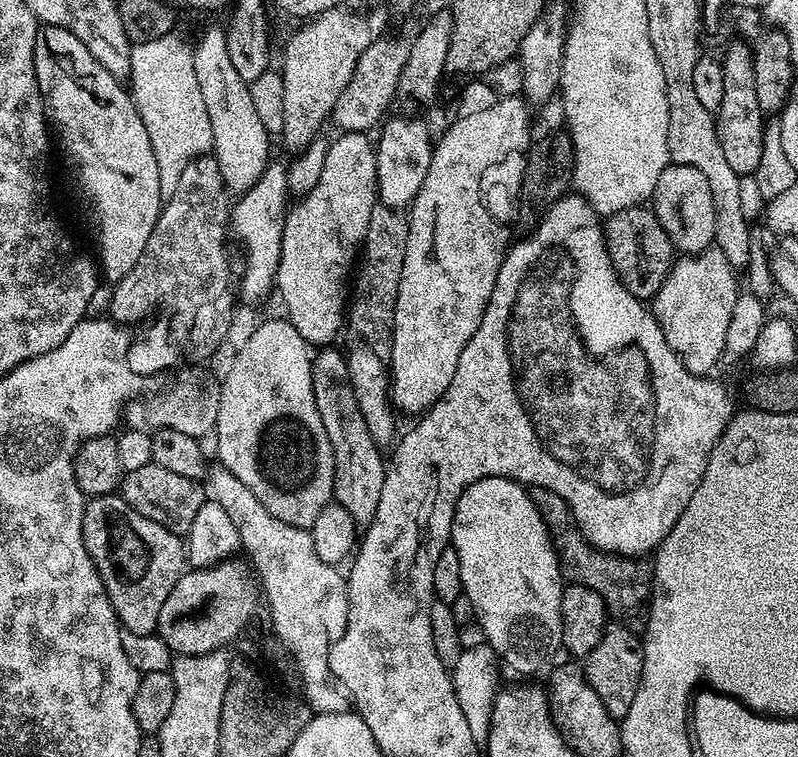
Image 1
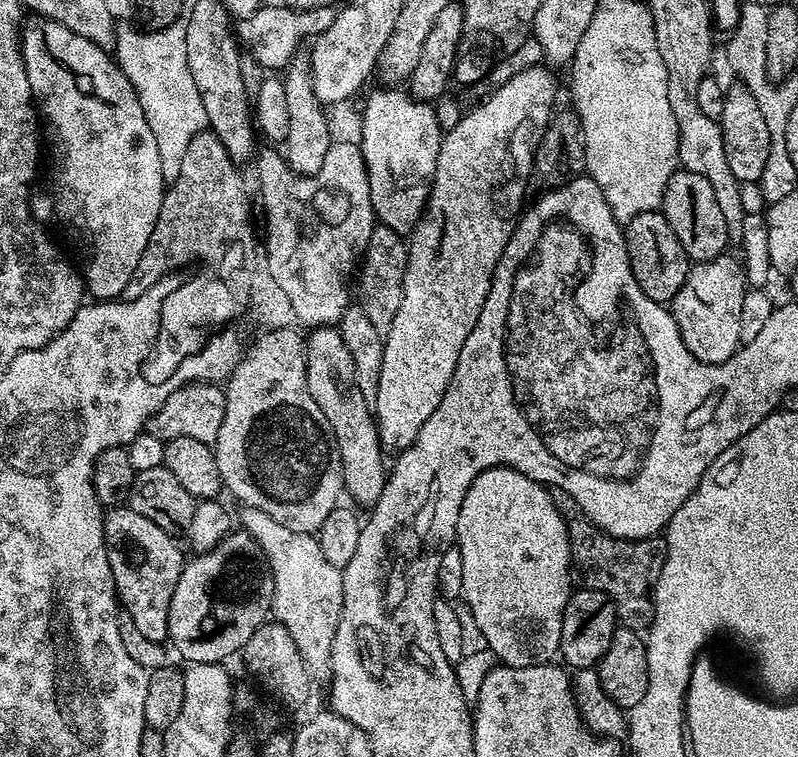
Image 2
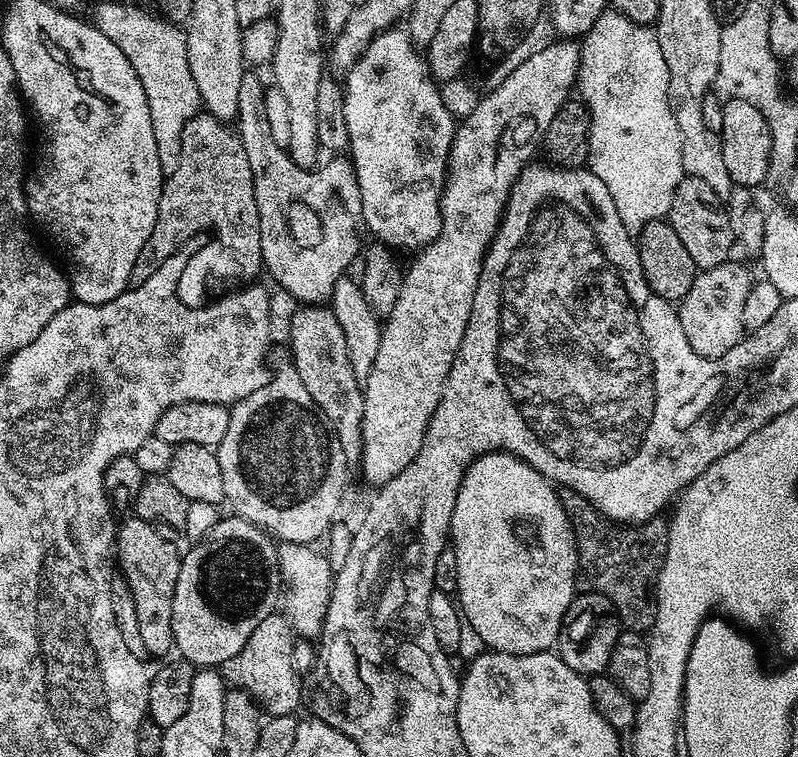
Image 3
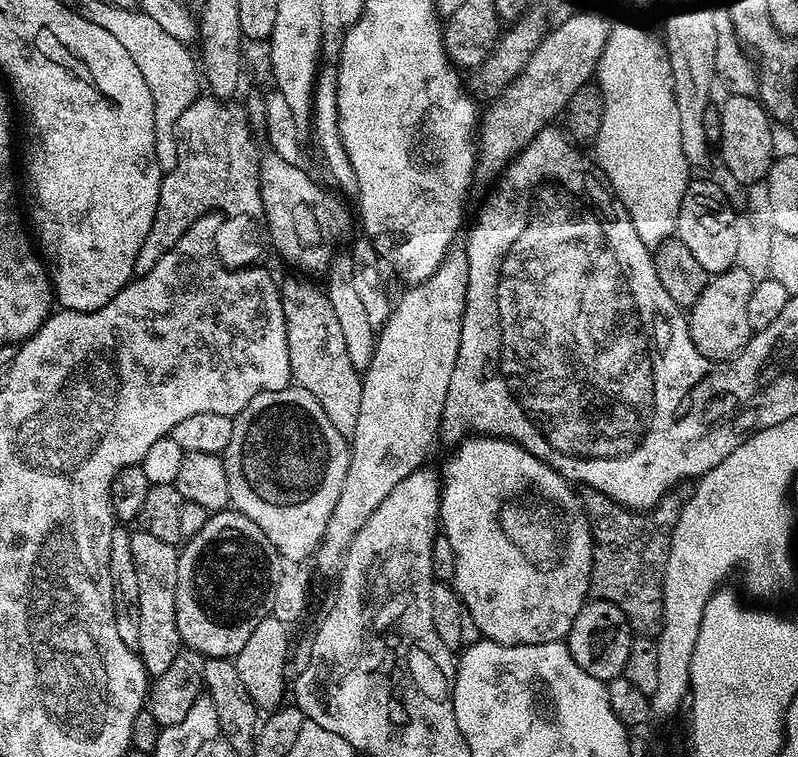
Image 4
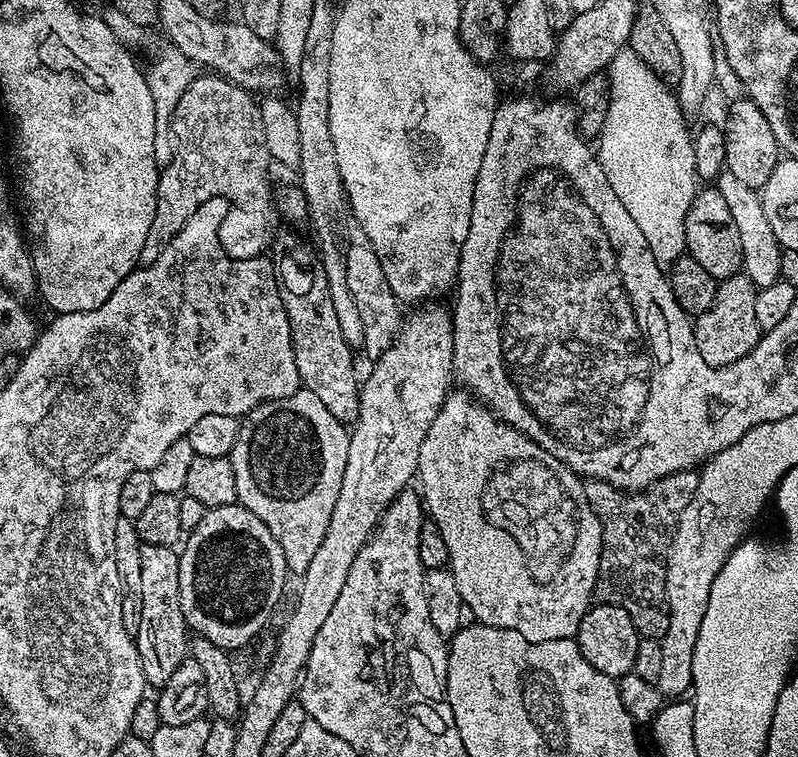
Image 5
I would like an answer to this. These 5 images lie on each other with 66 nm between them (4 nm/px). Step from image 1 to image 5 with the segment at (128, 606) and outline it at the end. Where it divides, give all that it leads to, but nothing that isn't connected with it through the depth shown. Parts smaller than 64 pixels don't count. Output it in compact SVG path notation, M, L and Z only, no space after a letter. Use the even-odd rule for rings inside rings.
M141 544L141 568L142 568L142 616L138 630L134 635L138 658L142 662L142 674L145 685L159 690L163 684L170 682L174 670L189 655L190 629L182 614L180 595L178 594L178 566L180 565L180 552L175 547L154 546L153 544Z

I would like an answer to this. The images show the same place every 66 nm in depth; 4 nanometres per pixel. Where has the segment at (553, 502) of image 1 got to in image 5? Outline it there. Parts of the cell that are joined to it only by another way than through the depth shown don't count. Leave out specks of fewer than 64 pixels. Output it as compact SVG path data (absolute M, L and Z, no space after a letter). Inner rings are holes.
M699 471L675 472L654 482L651 488L626 492L610 482L584 480L586 502L590 502L590 510L594 510L604 527L595 599L601 604L622 606L643 639L660 641L670 626L666 590L668 547L682 518L682 510L690 506L699 481Z

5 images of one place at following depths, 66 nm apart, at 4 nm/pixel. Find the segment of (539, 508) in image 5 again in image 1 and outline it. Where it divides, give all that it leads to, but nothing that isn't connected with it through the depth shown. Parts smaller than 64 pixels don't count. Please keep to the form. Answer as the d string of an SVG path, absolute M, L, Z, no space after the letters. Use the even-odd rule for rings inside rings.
M491 476L469 484L456 503L450 544L458 554L458 566L462 566L463 595L472 603L472 612L484 631L483 639L514 671L538 671L562 648L562 594L566 576L554 547L553 533L533 502L531 491L509 476Z

